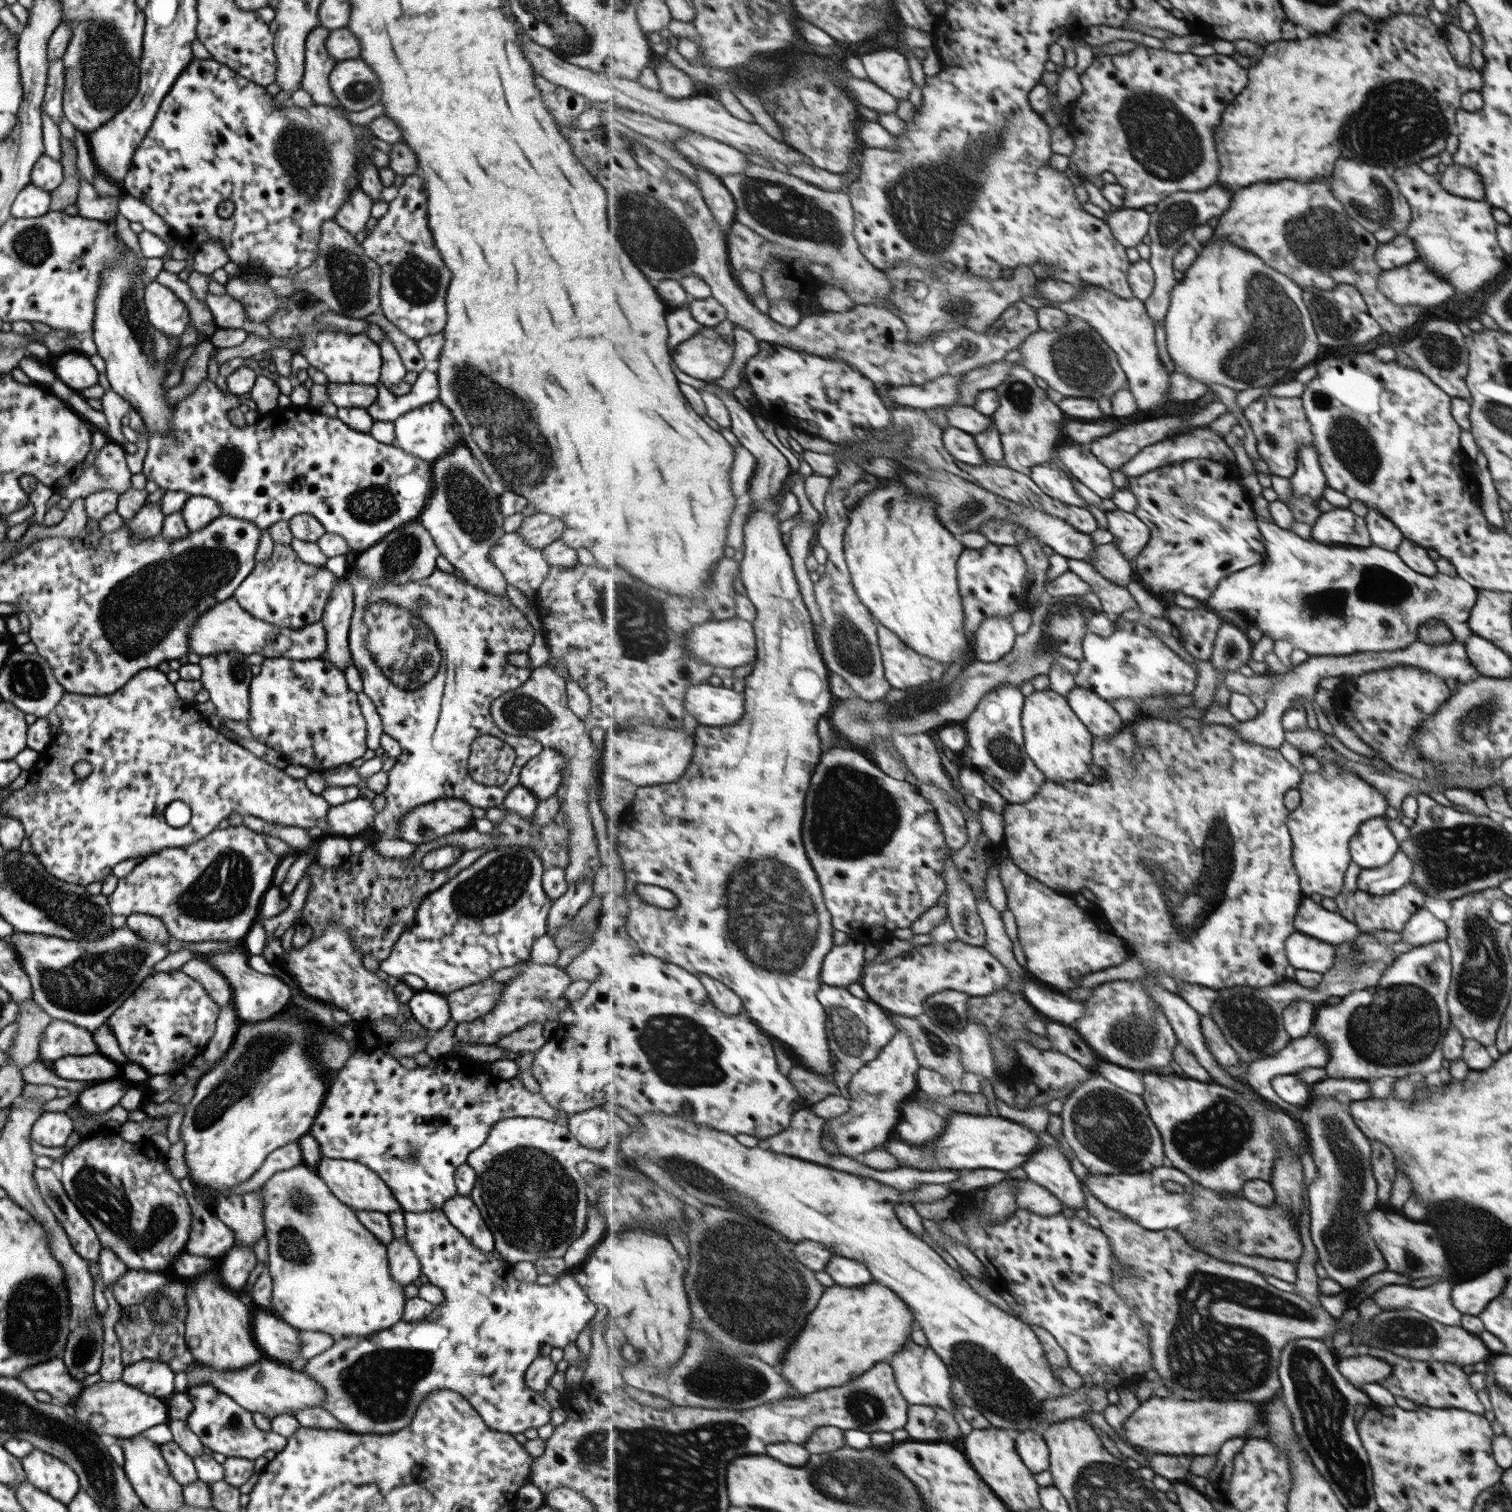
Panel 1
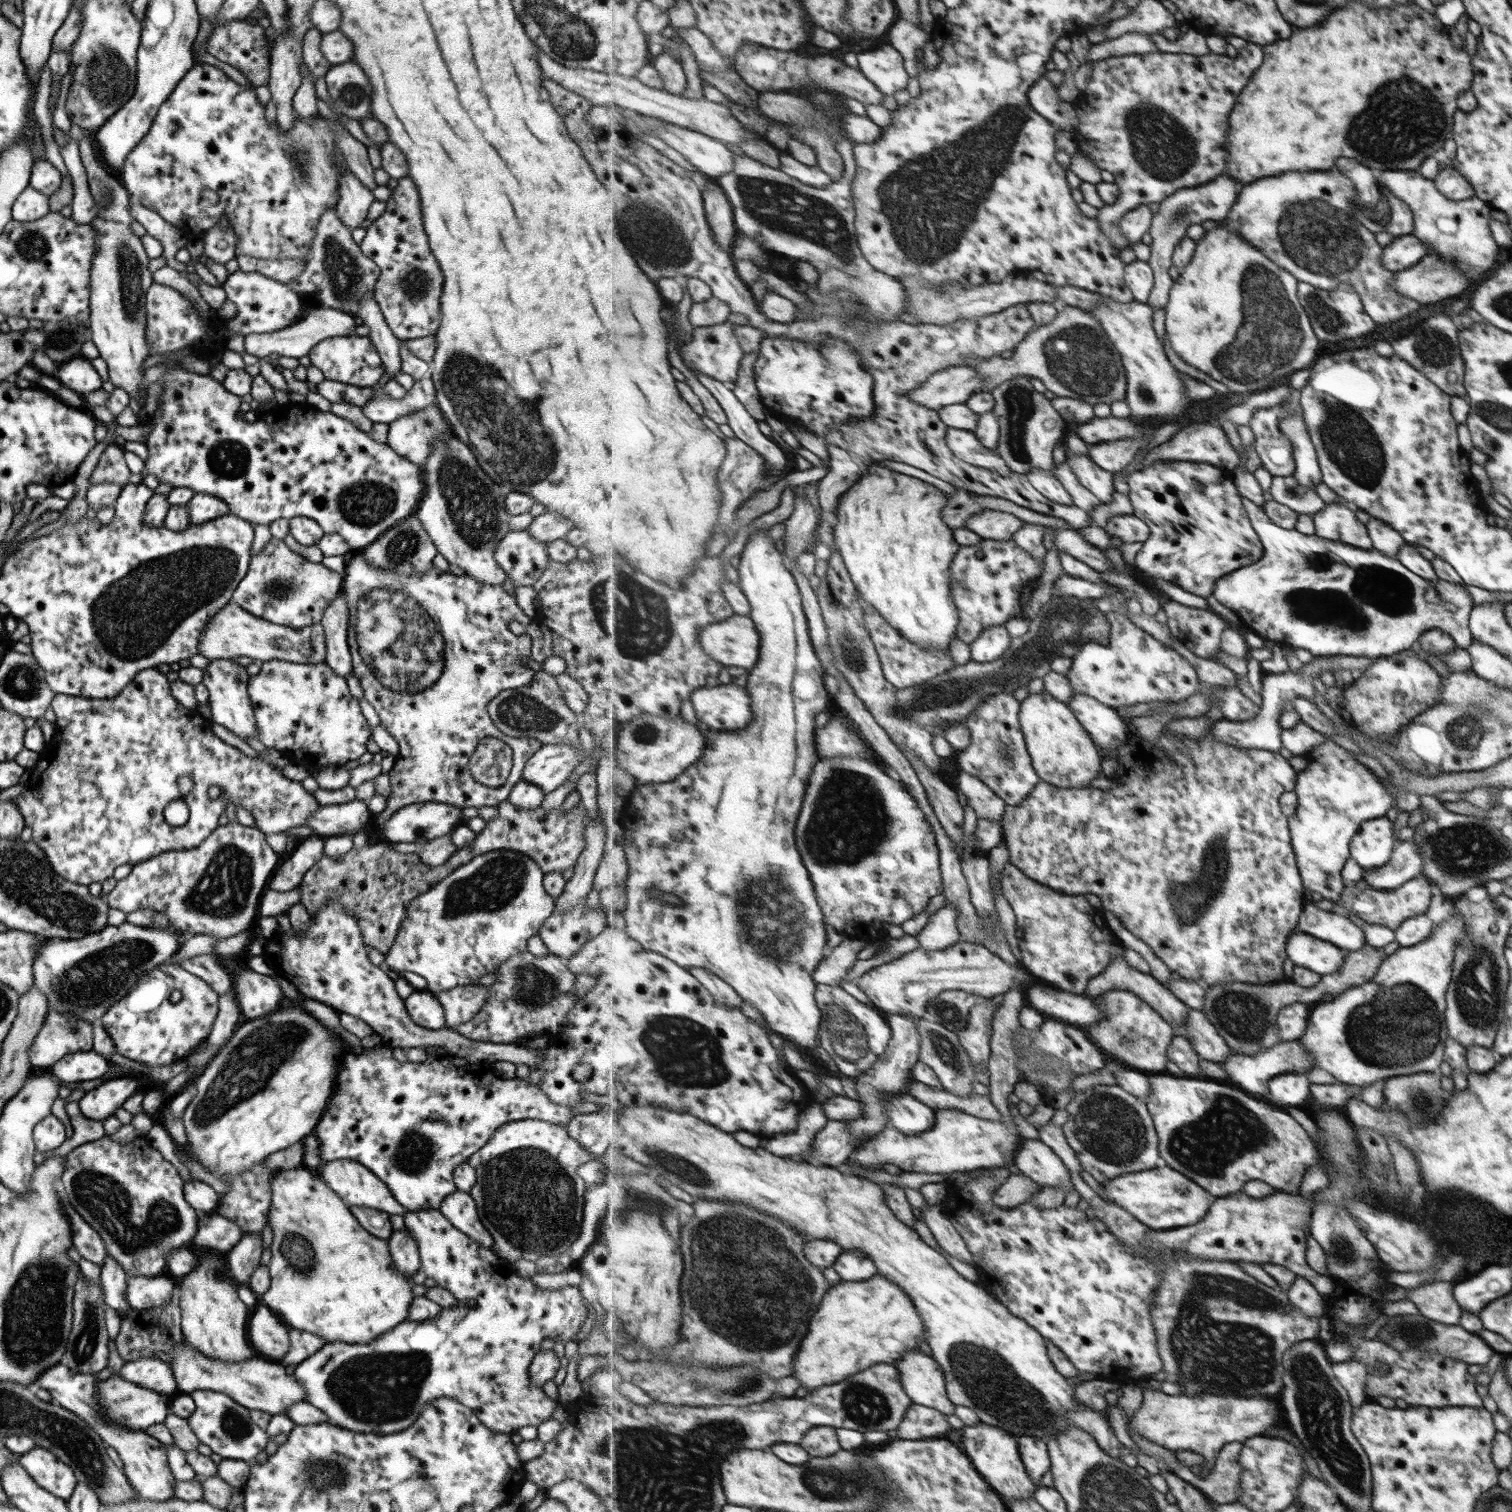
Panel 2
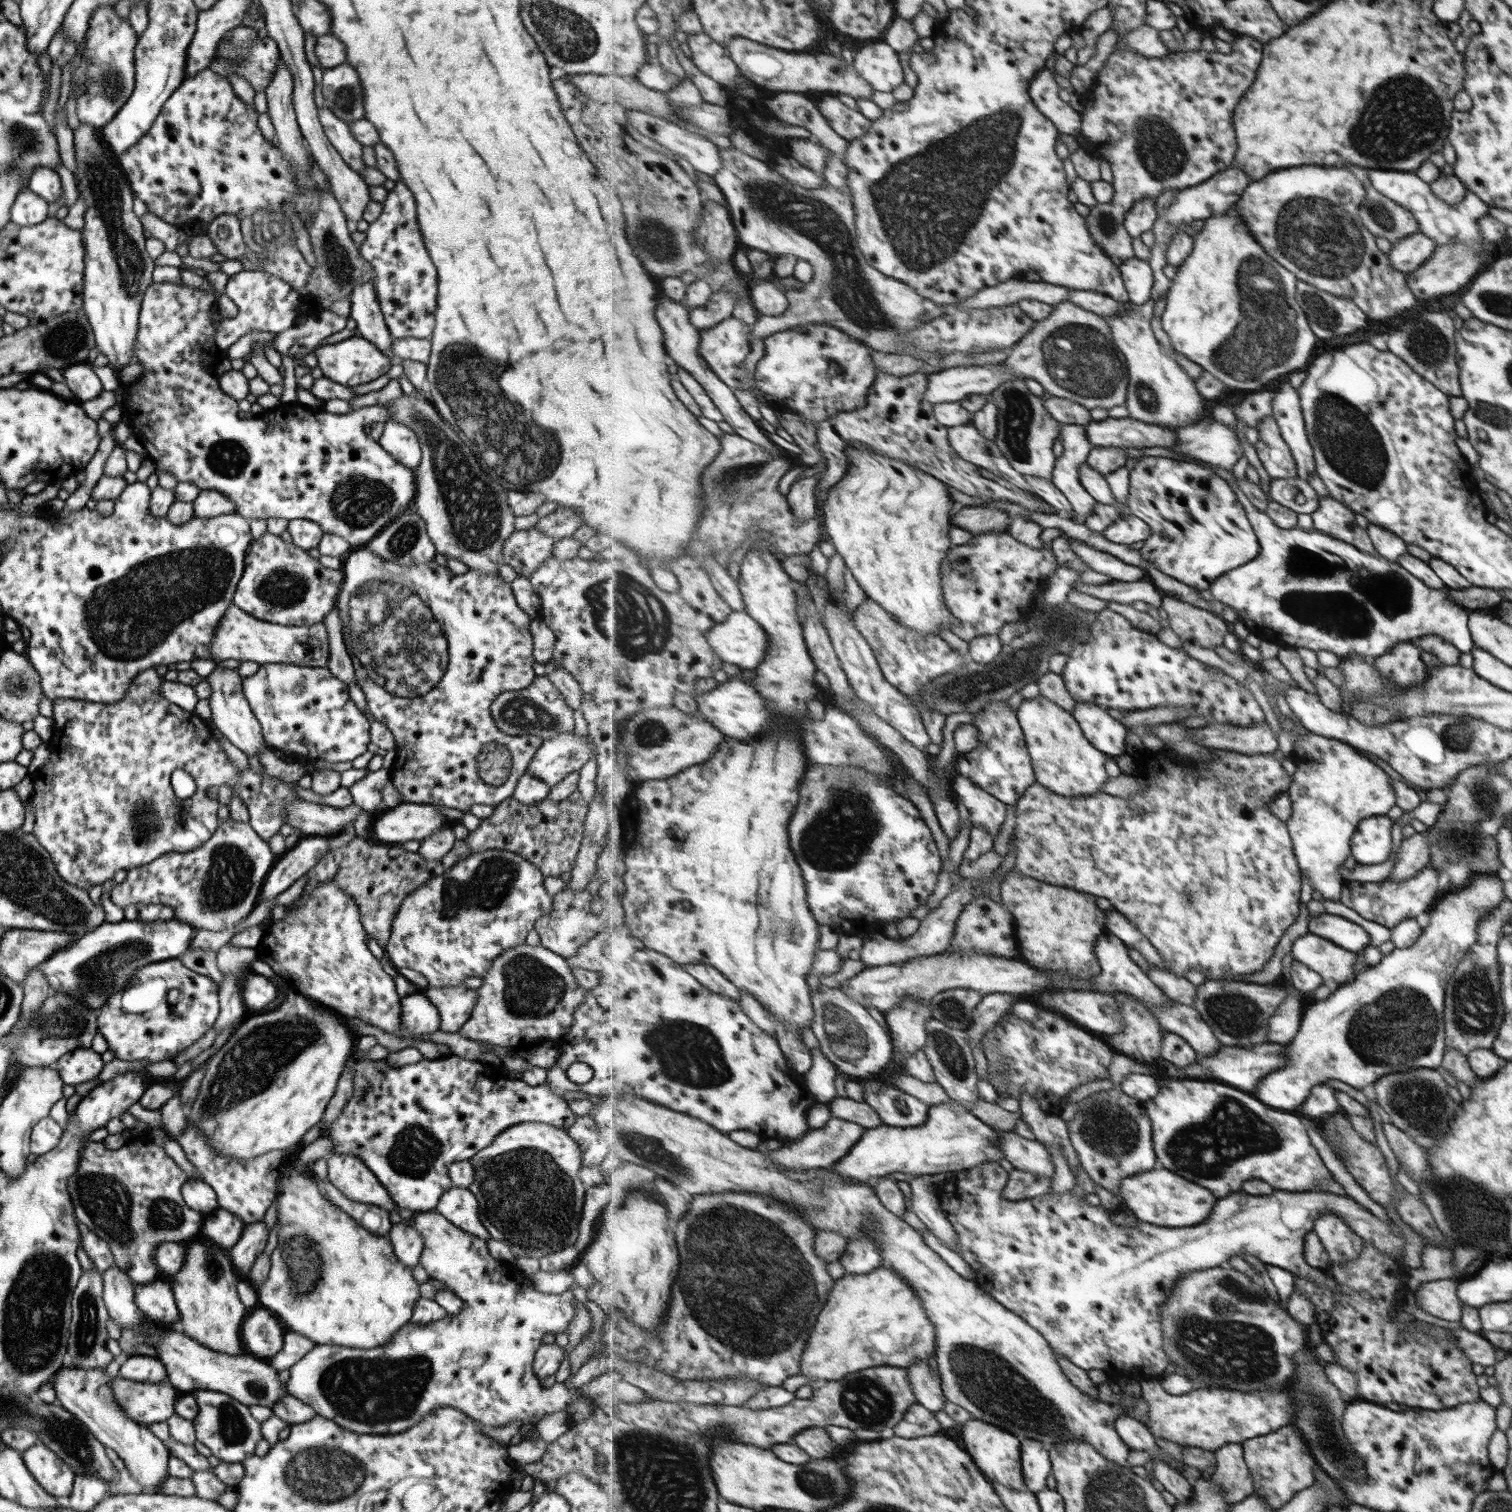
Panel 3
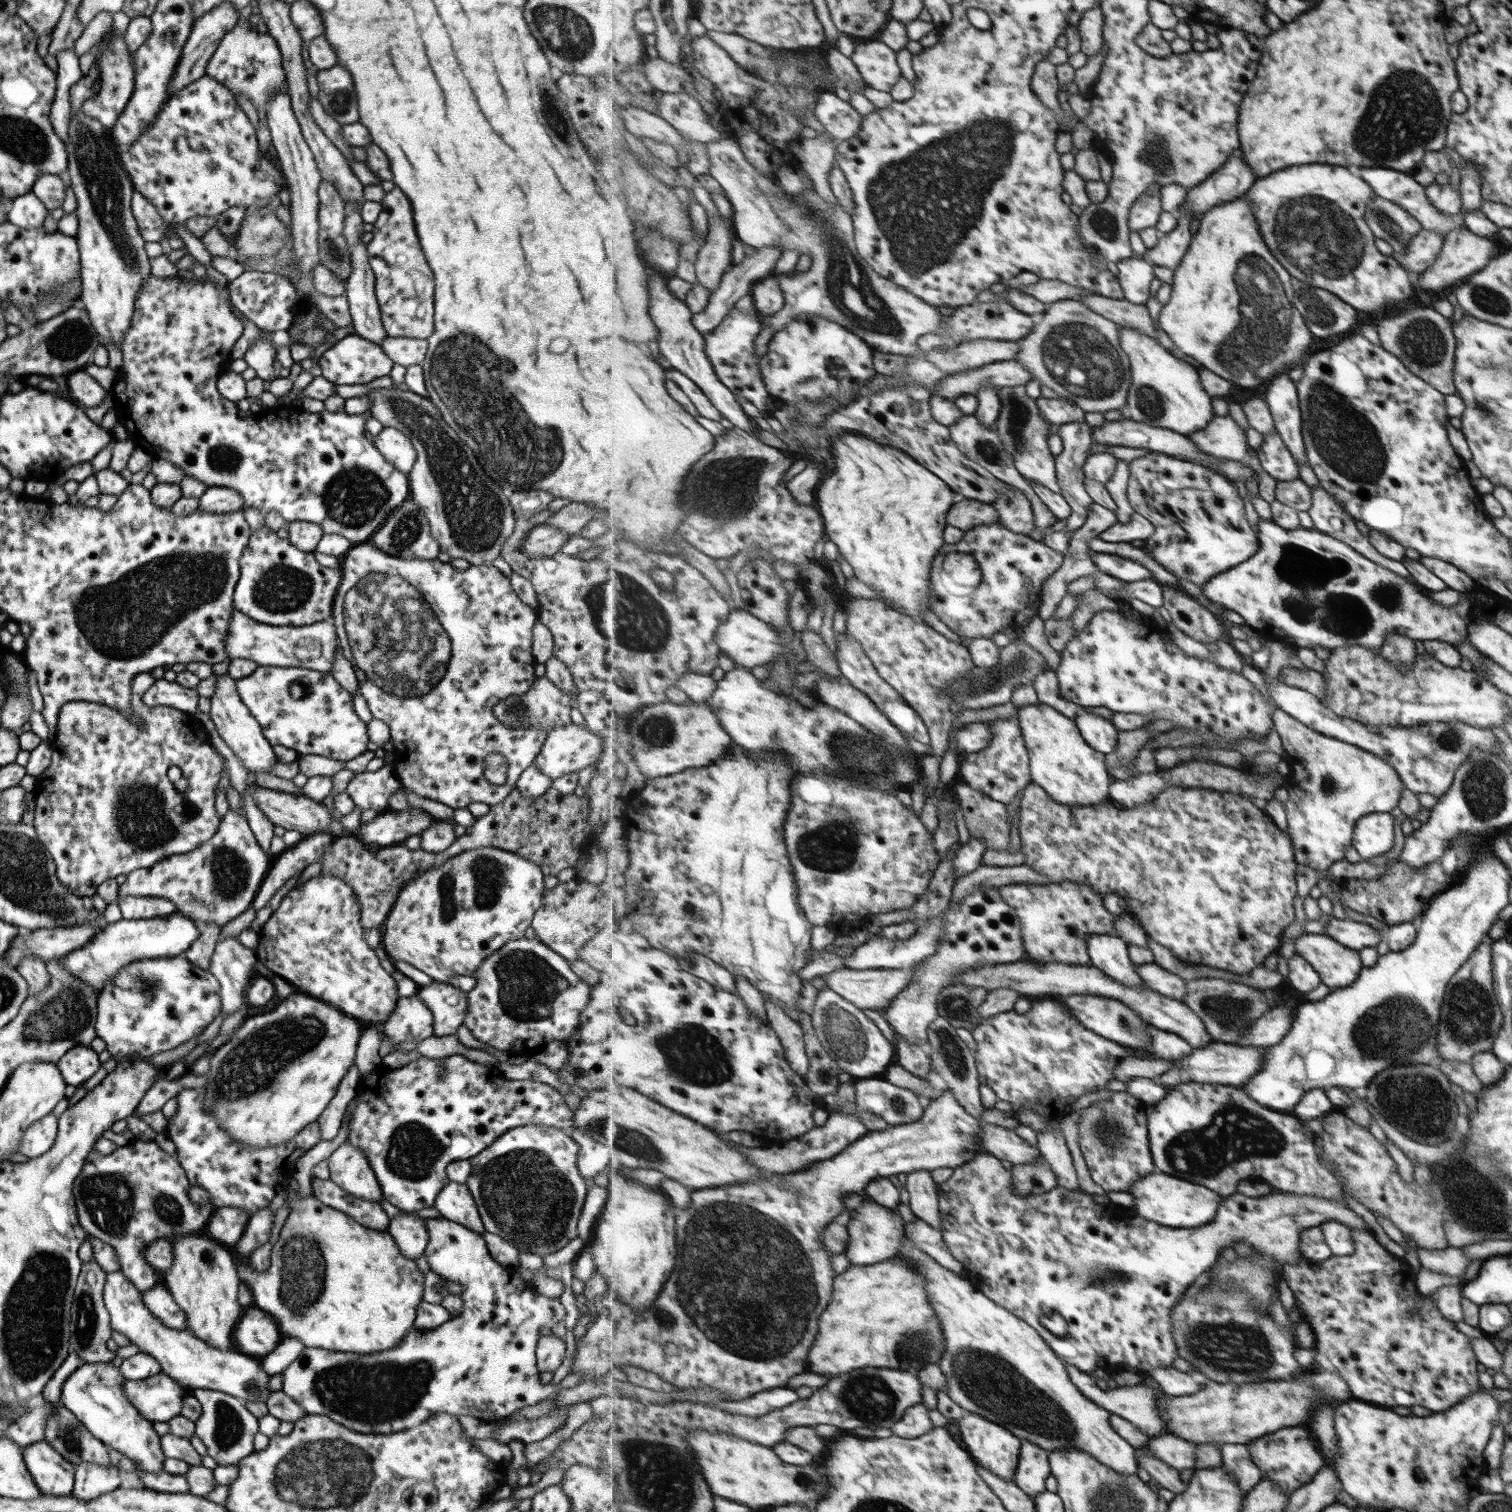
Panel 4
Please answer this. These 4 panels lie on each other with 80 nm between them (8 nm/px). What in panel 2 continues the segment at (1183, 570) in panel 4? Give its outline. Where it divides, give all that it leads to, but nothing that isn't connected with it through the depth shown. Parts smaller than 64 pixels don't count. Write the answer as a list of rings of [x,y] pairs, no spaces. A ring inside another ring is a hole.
[[[1159,461],[1149,467],[1141,467],[1128,476],[1130,499],[1135,507],[1134,514],[1150,527],[1151,536],[1143,543],[1135,557],[1136,567],[1151,578],[1161,578],[1175,583],[1187,592],[1209,598],[1214,593],[1218,580],[1236,570],[1259,562],[1264,555],[1258,532],[1251,522],[1250,514],[1244,505],[1245,498],[1239,492],[1232,477],[1224,469],[1209,463],[1190,461]],[[1145,492],[1172,492],[1169,496],[1155,496]]]

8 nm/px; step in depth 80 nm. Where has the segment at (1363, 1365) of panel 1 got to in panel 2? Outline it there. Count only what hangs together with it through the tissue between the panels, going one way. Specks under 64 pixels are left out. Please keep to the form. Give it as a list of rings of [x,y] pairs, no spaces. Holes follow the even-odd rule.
[[[1339,1362],[1331,1364],[1332,1376],[1347,1392],[1350,1405],[1361,1406],[1369,1401],[1366,1396],[1366,1368],[1359,1362]]]

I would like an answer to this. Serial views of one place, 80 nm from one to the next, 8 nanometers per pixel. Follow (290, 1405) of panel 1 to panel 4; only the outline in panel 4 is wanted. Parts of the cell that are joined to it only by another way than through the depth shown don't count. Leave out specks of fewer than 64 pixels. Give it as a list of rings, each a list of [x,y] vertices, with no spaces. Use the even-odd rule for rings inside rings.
[[[120,1270],[106,1273],[102,1301],[110,1318],[111,1330],[123,1334],[131,1344],[138,1346],[139,1352],[155,1358],[160,1372],[167,1374],[167,1377],[182,1388],[220,1391],[241,1402],[267,1401],[270,1394],[267,1381],[270,1377],[261,1372],[258,1358],[240,1354],[235,1350],[221,1351],[209,1346],[202,1339],[195,1338],[187,1330],[167,1328],[156,1316],[148,1312],[142,1303],[141,1293]]]

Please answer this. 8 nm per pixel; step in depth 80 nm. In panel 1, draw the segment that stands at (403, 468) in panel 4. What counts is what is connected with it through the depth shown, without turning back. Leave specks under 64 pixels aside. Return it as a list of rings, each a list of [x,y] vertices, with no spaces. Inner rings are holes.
[[[439,400],[423,404],[423,407],[415,408],[401,417],[395,418],[393,424],[393,445],[399,447],[405,454],[411,454],[415,458],[421,458],[425,462],[433,462],[437,456],[449,453],[449,450],[461,445],[461,430],[459,424],[453,420],[449,410]]]

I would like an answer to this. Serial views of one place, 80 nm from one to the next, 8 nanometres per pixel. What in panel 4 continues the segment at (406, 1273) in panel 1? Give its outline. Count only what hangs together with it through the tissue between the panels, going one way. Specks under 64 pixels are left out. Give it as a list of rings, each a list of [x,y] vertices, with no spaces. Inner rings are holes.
[[[405,1211],[389,1219],[386,1231],[395,1241],[397,1248],[405,1258],[416,1260],[426,1247],[428,1238],[425,1218],[412,1217]]]

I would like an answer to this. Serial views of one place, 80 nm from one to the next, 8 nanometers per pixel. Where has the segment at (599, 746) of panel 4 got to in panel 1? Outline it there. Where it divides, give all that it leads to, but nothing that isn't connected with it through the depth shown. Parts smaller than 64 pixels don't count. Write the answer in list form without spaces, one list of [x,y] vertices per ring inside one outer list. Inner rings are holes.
[[[542,747],[541,752],[530,758],[520,770],[520,784],[527,787],[541,801],[556,793],[566,762],[553,748]]]

